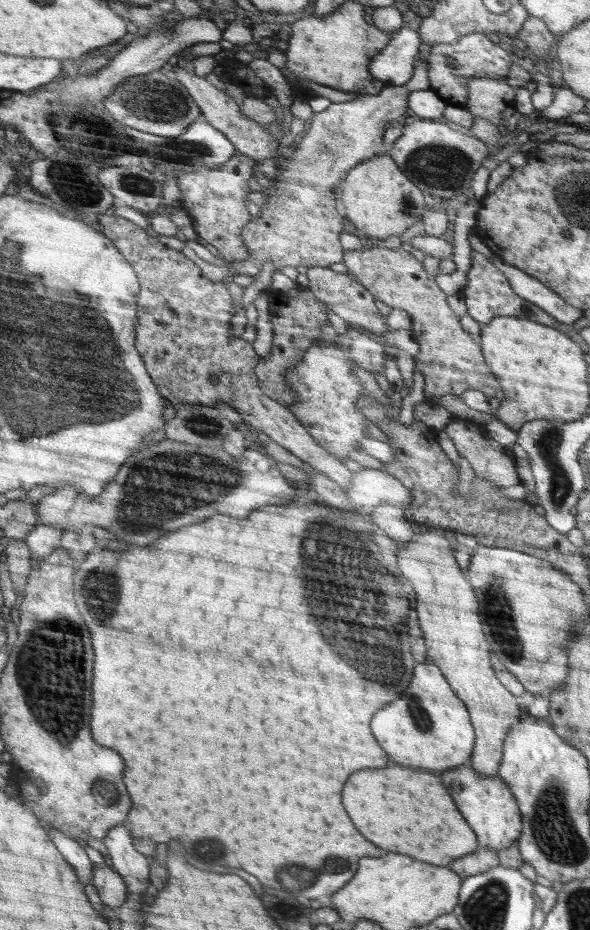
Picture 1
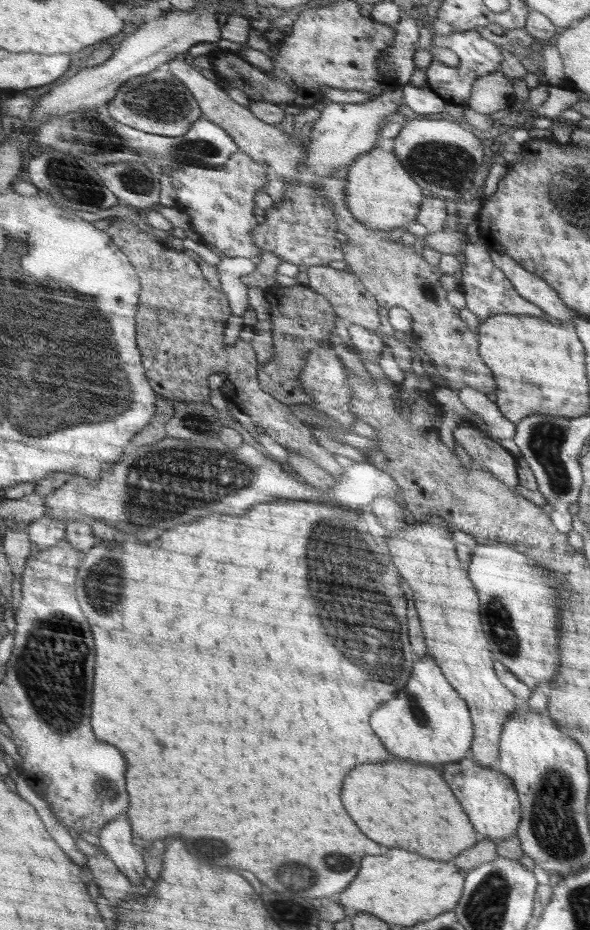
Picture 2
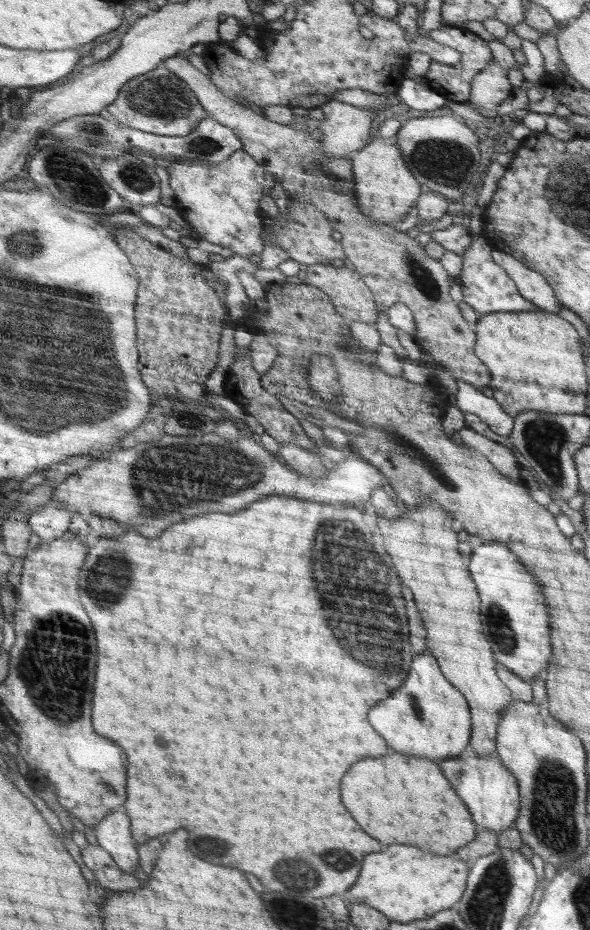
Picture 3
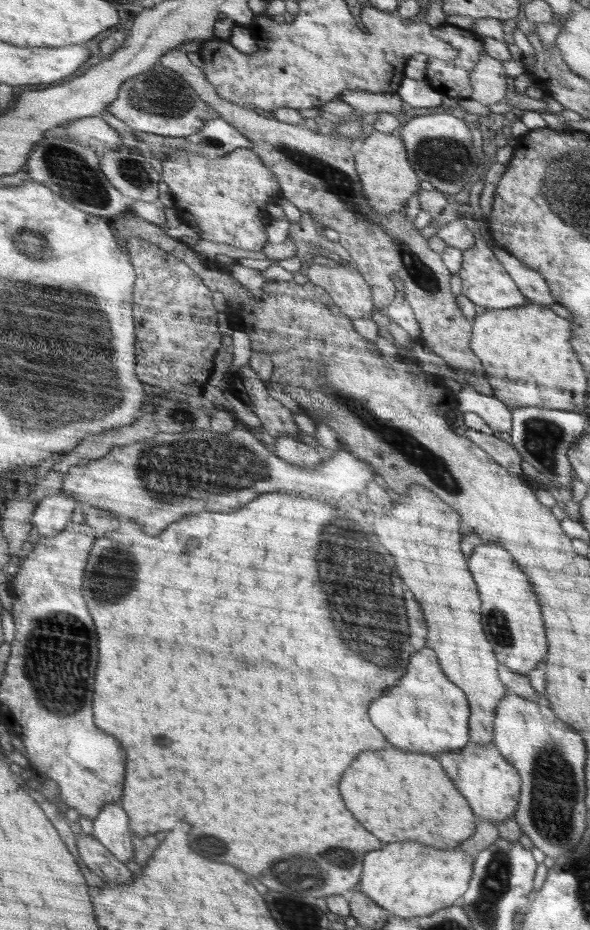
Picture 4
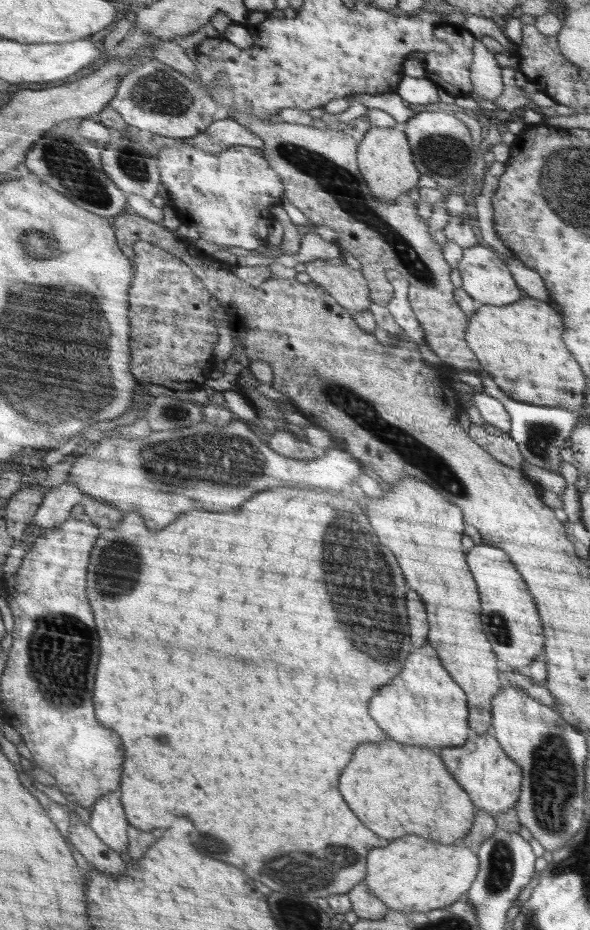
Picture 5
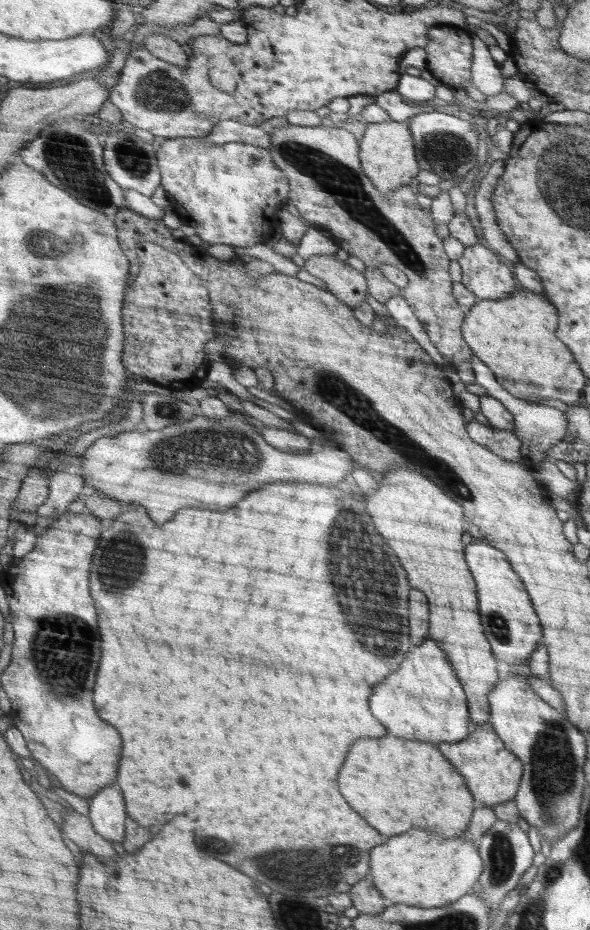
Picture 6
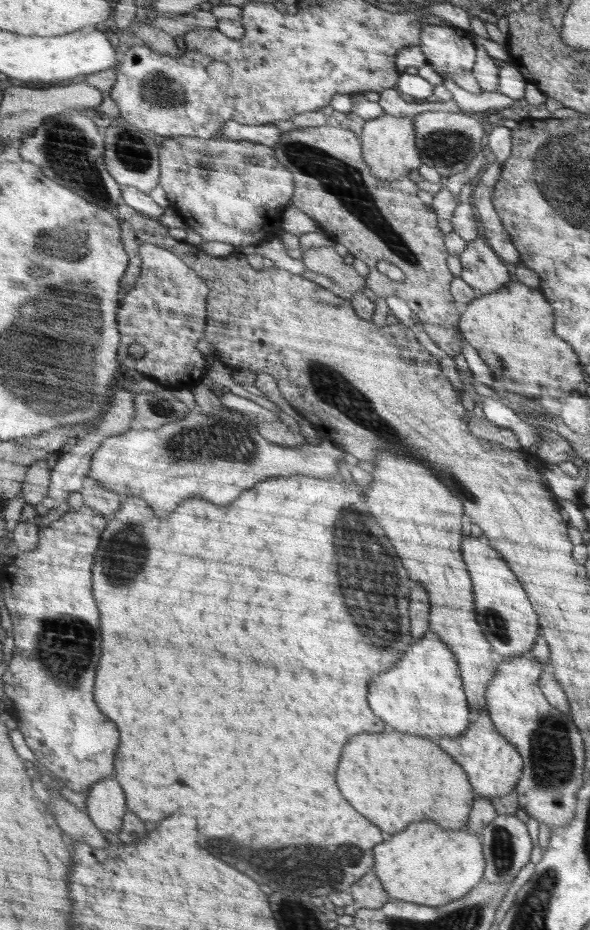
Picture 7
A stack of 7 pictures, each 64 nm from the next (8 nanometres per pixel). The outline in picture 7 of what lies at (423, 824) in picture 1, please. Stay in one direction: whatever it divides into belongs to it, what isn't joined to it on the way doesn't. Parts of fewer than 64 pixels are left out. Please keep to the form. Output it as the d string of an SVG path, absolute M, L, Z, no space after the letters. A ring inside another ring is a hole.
M392 728L382 734L360 734L348 740L348 748L344 748L344 760L340 760L340 772L336 772L336 780L340 780L340 792L348 796L348 802L356 804L356 808L360 808L360 812L364 812L372 824L380 824L380 828L384 828L388 834L398 834L408 828L408 824L420 820L434 821L452 831L465 829L476 797L464 769L435 740L426 736L402 734Z

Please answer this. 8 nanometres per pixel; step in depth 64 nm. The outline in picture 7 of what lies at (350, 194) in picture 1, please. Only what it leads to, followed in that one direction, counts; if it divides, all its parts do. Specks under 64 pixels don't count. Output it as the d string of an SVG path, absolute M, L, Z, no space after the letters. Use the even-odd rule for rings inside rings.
M385 112L378 118L367 120L363 129L359 139L362 142L362 153L377 180L379 177L381 182L394 182L408 176L410 171L418 170L422 160L416 144L417 129L412 117L392 116Z

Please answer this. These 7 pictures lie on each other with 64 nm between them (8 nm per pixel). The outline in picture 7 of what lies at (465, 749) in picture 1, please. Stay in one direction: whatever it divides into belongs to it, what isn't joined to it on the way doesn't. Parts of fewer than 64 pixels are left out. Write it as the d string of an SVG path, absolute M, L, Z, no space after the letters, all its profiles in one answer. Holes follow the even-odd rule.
M432 632L412 644L412 648L408 648L408 656L405 654L396 668L372 680L368 700L372 700L372 712L376 712L376 716L394 730L435 741L440 736L460 736L471 724L456 657Z

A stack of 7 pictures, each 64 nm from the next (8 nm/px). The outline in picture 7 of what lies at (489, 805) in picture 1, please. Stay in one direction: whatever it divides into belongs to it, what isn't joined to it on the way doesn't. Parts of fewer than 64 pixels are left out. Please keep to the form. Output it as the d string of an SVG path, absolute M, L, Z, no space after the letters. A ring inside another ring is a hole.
M488 710L480 711L479 716L474 715L471 726L462 735L454 738L440 736L436 743L446 754L458 761L477 796L490 799L506 796L522 778L523 757L515 745L495 727Z

